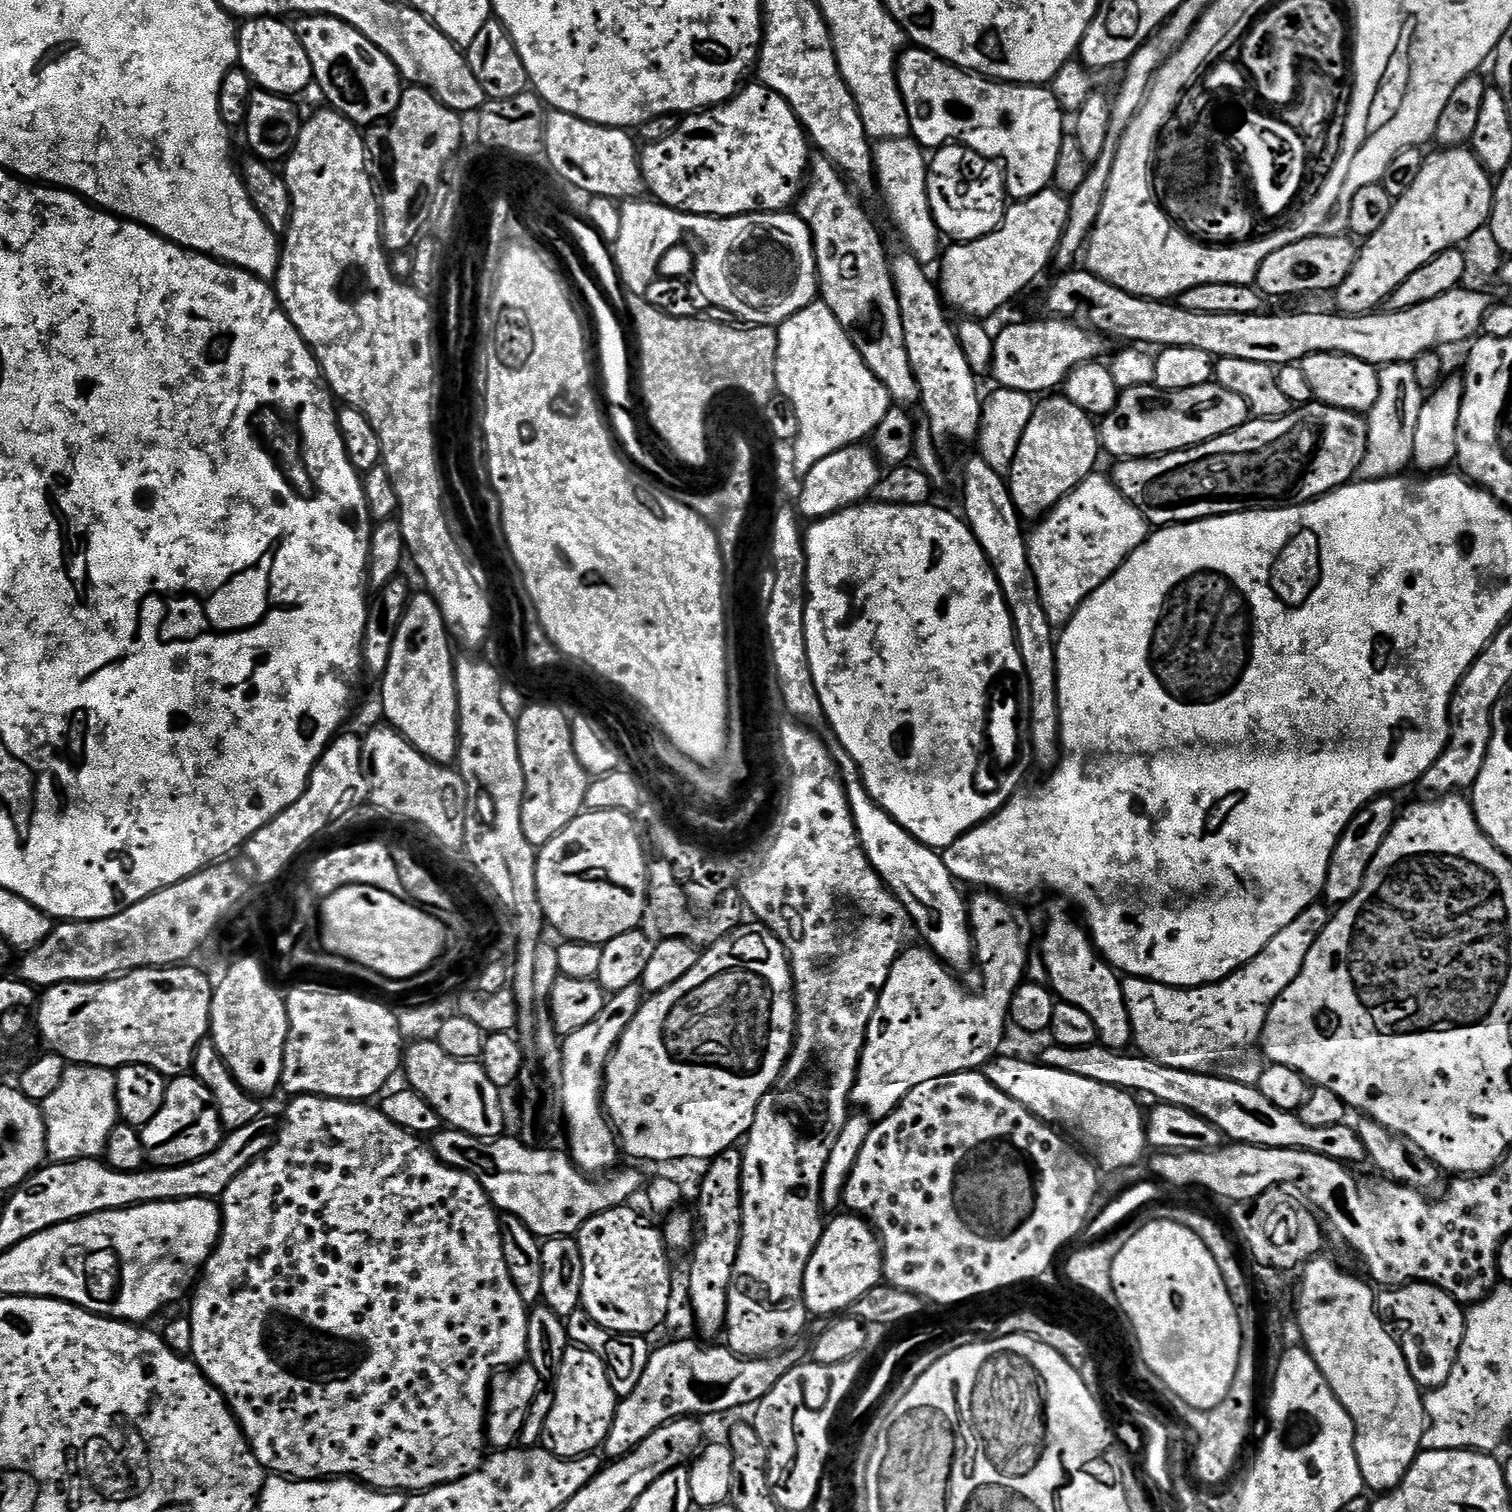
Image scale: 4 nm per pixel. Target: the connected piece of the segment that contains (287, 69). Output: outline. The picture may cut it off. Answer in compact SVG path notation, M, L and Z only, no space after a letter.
M274 16L248 18L239 25L240 59L239 67L252 79L257 89L264 89L278 96L296 98L307 84L313 83L310 58L296 37L291 23Z

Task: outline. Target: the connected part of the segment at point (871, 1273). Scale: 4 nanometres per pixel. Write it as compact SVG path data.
M833 1215L825 1223L822 1238L814 1254L810 1254L810 1262L806 1262L804 1302L813 1317L839 1317L882 1284L884 1250L876 1229L862 1216L840 1215Z

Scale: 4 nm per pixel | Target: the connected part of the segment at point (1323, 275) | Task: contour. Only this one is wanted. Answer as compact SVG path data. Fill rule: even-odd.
M1348 234L1311 236L1298 242L1290 242L1282 246L1282 250L1274 250L1274 254L1269 254L1262 262L1262 266L1258 266L1255 287L1268 298L1308 296L1311 292L1335 293L1336 289L1342 286L1342 282L1346 282L1350 270L1354 270L1357 251L1357 241Z

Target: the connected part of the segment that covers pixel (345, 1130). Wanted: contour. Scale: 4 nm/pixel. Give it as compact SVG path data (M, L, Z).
M298 1096L291 1103L288 1113L284 1116L285 1124L279 1125L275 1142L269 1146L261 1159L253 1162L242 1174L238 1174L238 1178L234 1178L234 1182L230 1182L230 1186L226 1186L224 1191L220 1241L216 1243L212 1256L202 1266L202 1275L195 1285L194 1295L190 1300L190 1319L194 1330L191 1359L195 1360L204 1377L224 1395L224 1400L232 1407L232 1413L240 1423L240 1428L243 1430L252 1452L258 1458L260 1465L269 1473L286 1476L293 1480L355 1478L361 1484L367 1484L369 1488L379 1488L381 1492L405 1494L425 1492L474 1474L474 1470L479 1468L486 1459L486 1451L484 1452L484 1448L486 1449L486 1417L488 1415L488 1394L492 1381L501 1370L511 1369L517 1364L525 1363L528 1359L528 1313L530 1308L529 1305L522 1302L522 1294L518 1294L518 1290L510 1278L510 1270L506 1266L498 1209L490 1202L486 1190L482 1190L482 1186L474 1177L457 1168L446 1166L421 1137L390 1122L390 1118L386 1118L386 1114L379 1107L371 1108L373 1106L371 1103L355 1100L328 1100L325 1096Z

